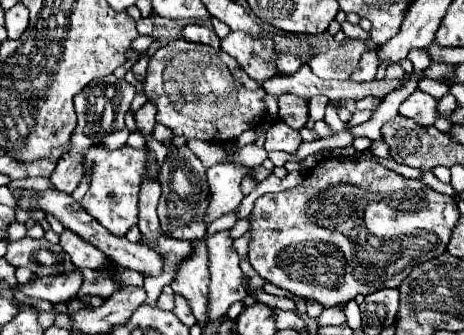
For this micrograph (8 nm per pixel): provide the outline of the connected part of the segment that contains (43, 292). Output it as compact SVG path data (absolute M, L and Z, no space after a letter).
M76 269L72 275L52 275L52 277L38 277L32 283L19 284L18 291L28 297L40 297L50 303L68 303L80 289L82 275Z

